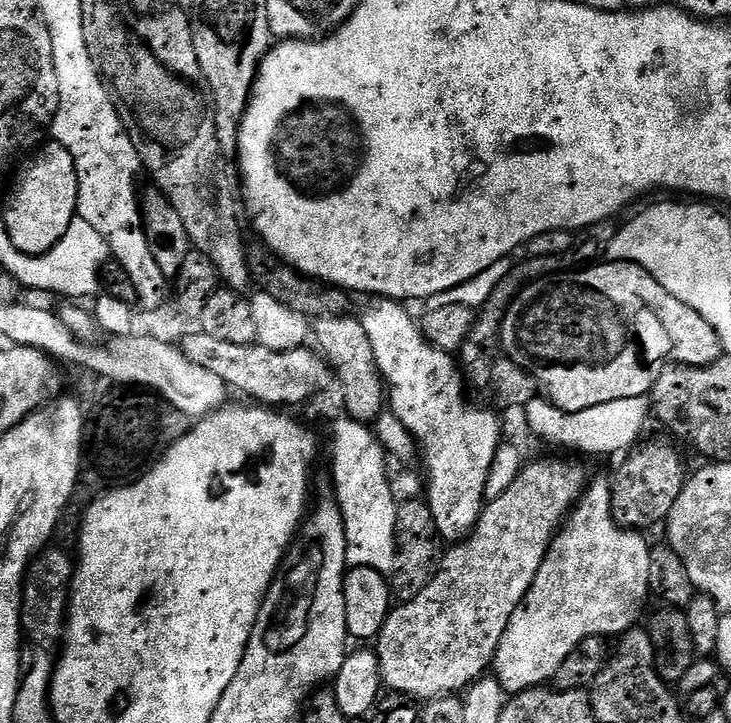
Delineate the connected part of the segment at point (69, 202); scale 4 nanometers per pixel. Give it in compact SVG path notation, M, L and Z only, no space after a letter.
M45 143L32 158L32 165L21 174L16 189L9 194L4 204L2 222L10 234L10 242L14 242L19 252L40 256L43 252L49 252L66 234L70 222L77 219L76 203L80 183L70 150L60 144Z

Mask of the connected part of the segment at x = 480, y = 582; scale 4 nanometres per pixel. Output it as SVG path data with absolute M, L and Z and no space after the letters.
M540 460L531 464L521 468L518 478L510 482L504 493L485 503L476 527L441 555L440 569L430 586L426 586L418 598L403 601L389 612L374 641L380 679L389 693L431 702L449 694L463 693L487 673L484 672L487 668L489 671L493 667L502 634L506 634L514 610L518 610L526 598L552 539L586 487L584 472L576 464L567 464L564 460Z

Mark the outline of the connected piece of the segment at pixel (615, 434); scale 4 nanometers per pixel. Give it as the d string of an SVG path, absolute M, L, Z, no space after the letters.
M537 396L524 407L526 422L536 435L558 444L584 450L588 454L622 454L631 449L641 439L640 431L643 430L648 416L650 420L652 411L652 402L648 396L616 399L614 402L603 403L602 406L574 412L564 412L551 401Z

